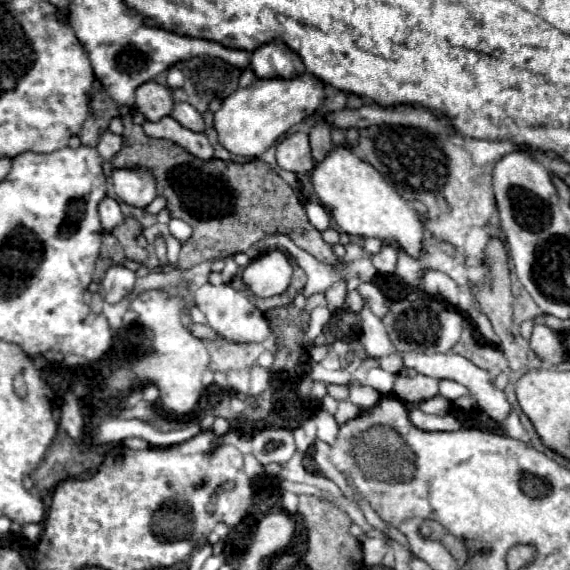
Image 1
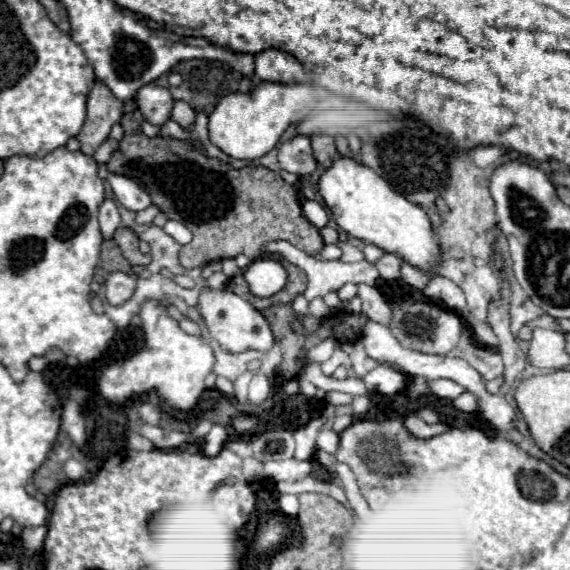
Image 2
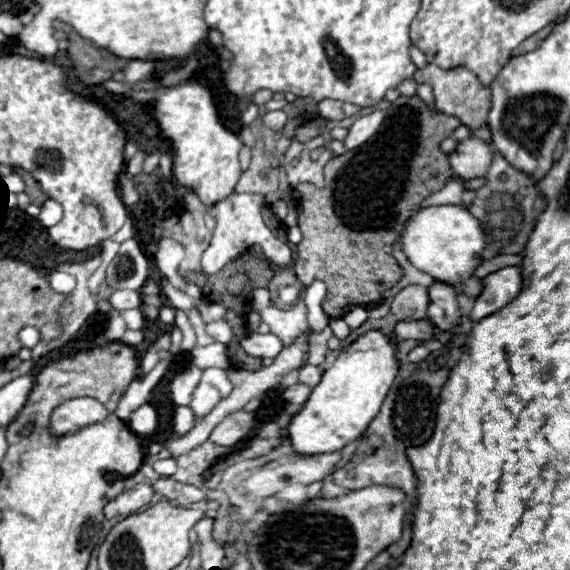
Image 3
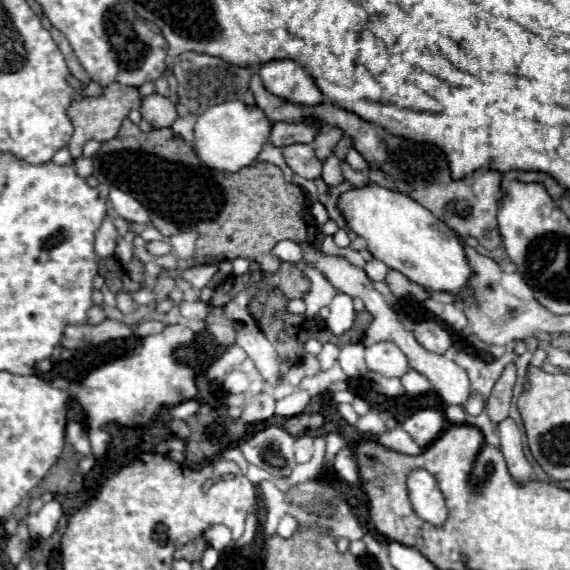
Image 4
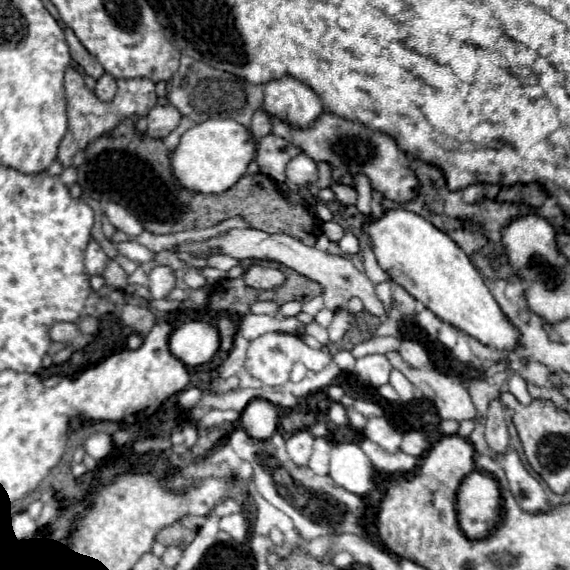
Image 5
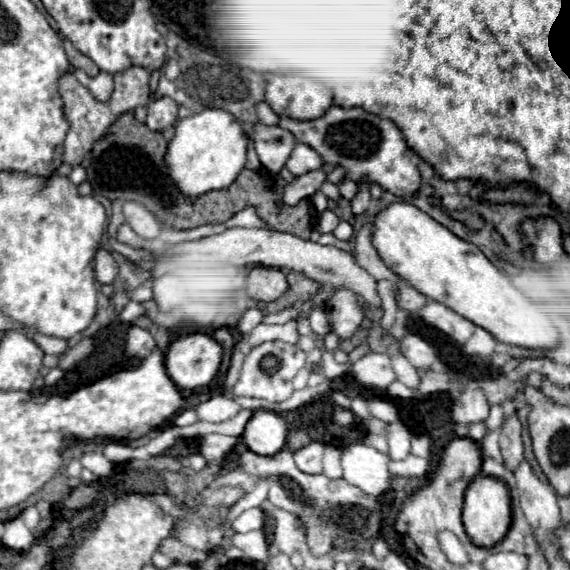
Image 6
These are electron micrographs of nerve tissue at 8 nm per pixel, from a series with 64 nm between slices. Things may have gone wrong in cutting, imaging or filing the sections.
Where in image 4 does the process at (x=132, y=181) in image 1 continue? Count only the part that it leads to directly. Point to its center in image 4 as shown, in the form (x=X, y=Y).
(x=130, y=209)

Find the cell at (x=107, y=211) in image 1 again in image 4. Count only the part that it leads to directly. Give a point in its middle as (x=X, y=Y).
(x=106, y=241)

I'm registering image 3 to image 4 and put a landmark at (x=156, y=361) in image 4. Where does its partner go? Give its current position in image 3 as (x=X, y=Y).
(x=211, y=146)

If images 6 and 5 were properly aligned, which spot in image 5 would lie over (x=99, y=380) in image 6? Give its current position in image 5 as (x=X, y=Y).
(x=104, y=361)

